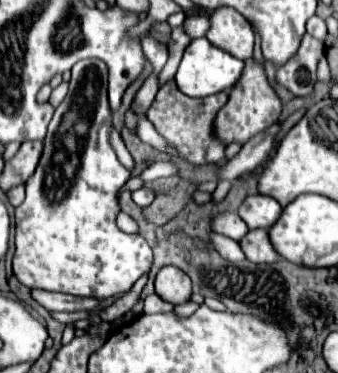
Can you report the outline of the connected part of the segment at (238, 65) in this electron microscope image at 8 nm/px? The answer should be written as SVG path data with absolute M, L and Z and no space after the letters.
M196 38L190 42L190 46L184 52L184 58L180 62L180 68L176 72L176 86L192 98L206 98L224 90L230 90L242 76L244 62L234 58L232 54L216 48L208 38Z

